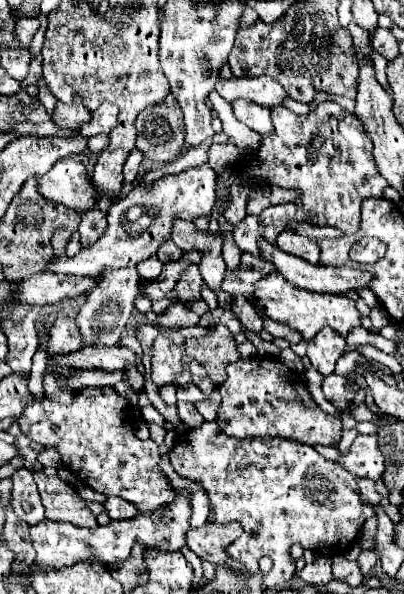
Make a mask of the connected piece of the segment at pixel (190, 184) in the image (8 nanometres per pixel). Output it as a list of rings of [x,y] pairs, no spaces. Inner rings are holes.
[[[199,166],[189,168],[177,176],[165,176],[157,180],[151,190],[143,186],[135,186],[125,198],[111,204],[107,212],[107,228],[105,234],[89,248],[81,248],[81,252],[73,258],[53,258],[47,264],[49,272],[61,272],[61,274],[75,274],[75,276],[91,276],[95,278],[101,268],[123,268],[139,264],[151,256],[155,256],[157,248],[171,238],[173,222],[187,220],[193,222],[199,216],[209,216],[215,202],[215,182],[217,174],[213,168]]]

